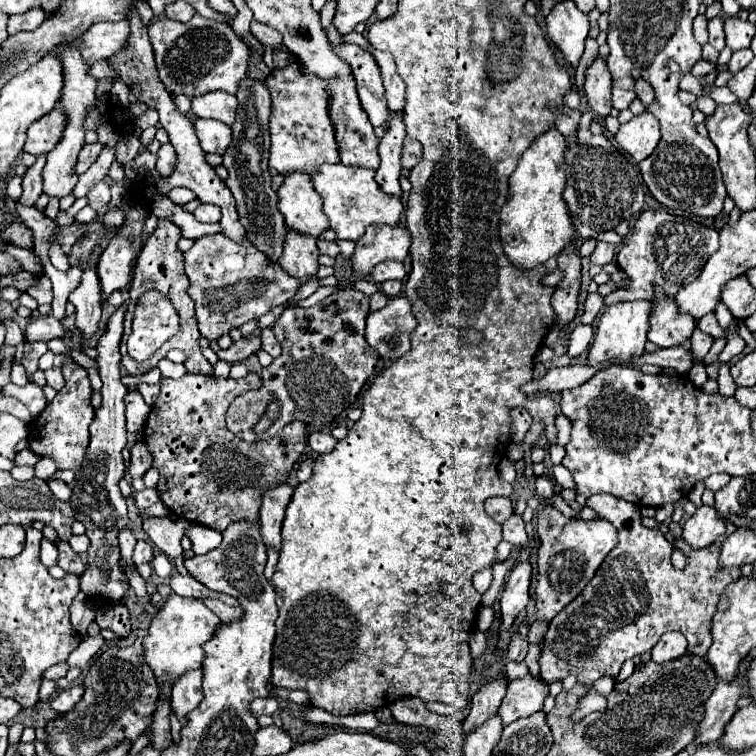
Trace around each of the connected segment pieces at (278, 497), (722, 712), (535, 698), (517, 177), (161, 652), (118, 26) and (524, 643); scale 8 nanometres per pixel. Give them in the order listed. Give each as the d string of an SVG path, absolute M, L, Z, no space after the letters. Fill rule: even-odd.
M288 483L270 487L268 491L264 491L262 495L262 507L260 507L260 523L262 523L262 537L266 545L272 545L276 549L280 549L280 529L282 529L282 521L284 521L284 511L286 505L290 503L294 493L294 487L290 487Z
M718 683L712 691L710 699L706 701L706 715L702 717L702 723L698 723L698 735L694 739L694 747L716 743L720 735L724 733L726 723L736 713L736 701L742 695L740 683Z
M528 675L524 679L510 681L508 693L498 709L502 723L510 725L516 719L530 717L532 713L540 711L546 695L548 695L548 685L542 679L534 679Z
M556 129L546 131L536 137L534 143L524 151L516 171L508 179L510 197L500 209L500 237L504 255L520 271L530 271L546 263L576 237L570 213L562 199L562 191L566 185L564 151L564 135L560 135Z
M172 593L158 609L158 615L152 617L148 627L148 637L144 639L144 659L154 671L156 681L160 685L162 683L174 685L186 671L198 669L204 657L202 643L206 643L214 635L218 625L220 619L210 609L204 609L202 601Z
M116 21L116 23L96 23L82 35L82 59L86 63L96 63L100 59L112 57L116 51L120 51L126 45L130 27L128 21Z
M516 631L516 633L512 635L512 639L510 639L510 645L508 645L506 655L508 655L508 659L512 659L512 661L524 661L526 651L528 651L528 639L522 637L522 635Z

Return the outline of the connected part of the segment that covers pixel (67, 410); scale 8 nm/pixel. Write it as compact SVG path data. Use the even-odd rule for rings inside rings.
M66 359L62 363L62 375L66 379L66 385L56 393L56 397L46 405L46 409L28 425L28 447L40 457L54 459L58 469L78 471L90 441L88 427L94 419L94 407L90 405L92 387L88 371L76 365L72 359Z

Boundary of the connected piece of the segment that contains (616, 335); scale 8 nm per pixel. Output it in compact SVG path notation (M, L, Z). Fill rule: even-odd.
M622 301L604 307L600 313L594 341L588 351L588 365L598 367L604 363L618 363L618 365L628 365L634 355L644 353L644 343L646 343L646 333L648 333L648 323L650 319L650 301Z

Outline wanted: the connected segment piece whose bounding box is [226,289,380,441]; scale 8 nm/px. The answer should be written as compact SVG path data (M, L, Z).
M344 289L328 295L314 307L284 309L272 327L282 353L272 361L272 365L262 369L262 389L248 391L234 399L226 415L228 429L236 437L252 441L250 429L260 421L268 403L274 399L280 401L280 417L270 425L268 431L256 435L256 439L270 439L286 423L296 419L306 425L322 427L334 421L342 411L350 409L380 359L378 351L374 351L364 339L366 315L370 313L368 303L370 299L362 291Z

